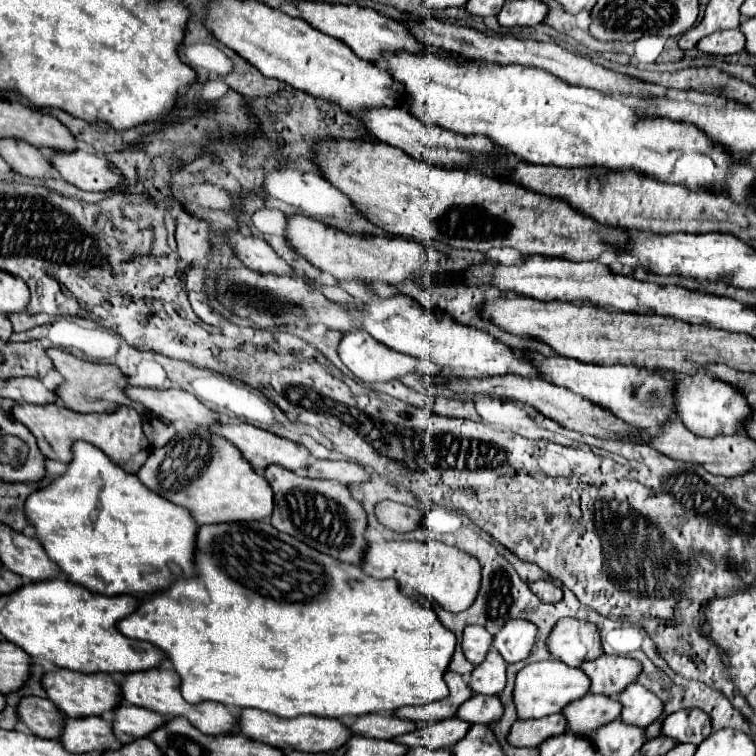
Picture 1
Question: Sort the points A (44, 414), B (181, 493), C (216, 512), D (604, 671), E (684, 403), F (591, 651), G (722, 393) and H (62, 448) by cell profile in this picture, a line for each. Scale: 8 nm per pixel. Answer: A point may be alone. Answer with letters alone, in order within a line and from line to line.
A H
B C
D
E G
F

